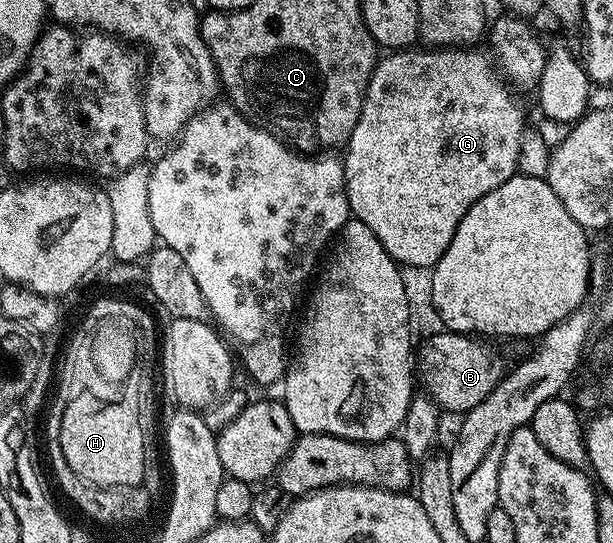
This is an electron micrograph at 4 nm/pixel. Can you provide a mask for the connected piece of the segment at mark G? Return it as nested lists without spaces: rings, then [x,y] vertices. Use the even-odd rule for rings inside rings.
[[[400,48],[377,61],[372,69],[368,87],[364,93],[362,112],[358,116],[358,124],[354,124],[354,132],[348,137],[346,149],[342,154],[344,164],[344,179],[346,180],[346,196],[351,217],[362,220],[374,236],[390,252],[390,256],[401,267],[428,266],[435,267],[436,261],[450,248],[450,240],[454,240],[454,232],[458,232],[458,224],[462,216],[482,196],[486,196],[494,188],[498,188],[506,180],[510,180],[518,173],[518,148],[522,144],[522,136],[526,129],[524,114],[516,103],[516,98],[511,94],[509,83],[505,81],[499,70],[496,69],[493,59],[480,48]]]

